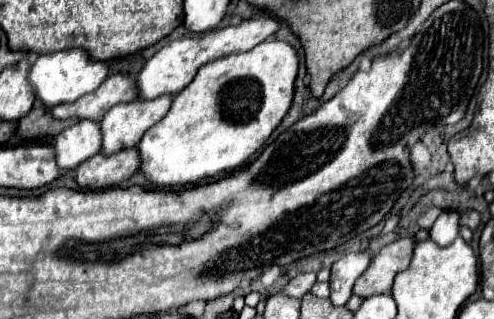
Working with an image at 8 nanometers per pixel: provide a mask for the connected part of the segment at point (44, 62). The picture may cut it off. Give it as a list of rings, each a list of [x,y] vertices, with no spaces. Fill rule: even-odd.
[[[65,49],[65,51],[41,55],[37,59],[37,63],[33,63],[33,67],[31,67],[29,83],[33,85],[35,95],[43,105],[55,107],[59,103],[77,101],[85,93],[95,91],[105,81],[107,73],[109,73],[109,63],[91,59],[91,55],[83,49]]]

